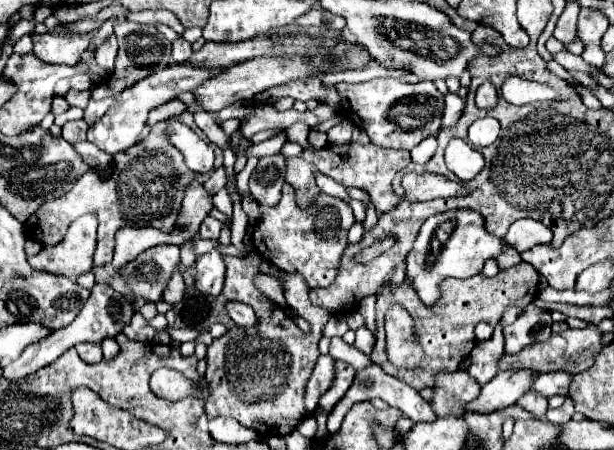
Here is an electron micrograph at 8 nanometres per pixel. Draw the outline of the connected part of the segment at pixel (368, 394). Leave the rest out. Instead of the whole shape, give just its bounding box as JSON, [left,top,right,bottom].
[328,367,436,433]

